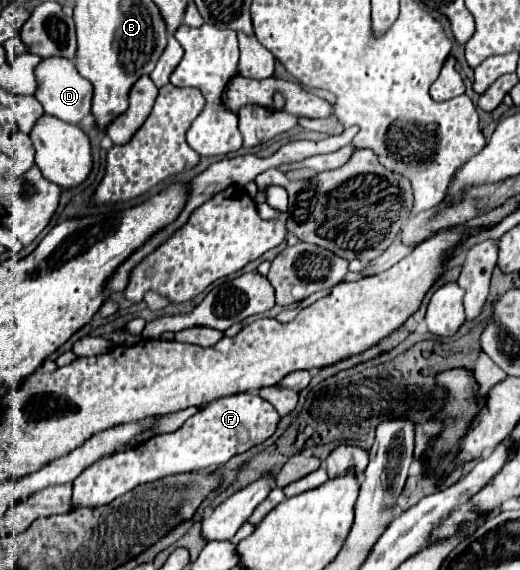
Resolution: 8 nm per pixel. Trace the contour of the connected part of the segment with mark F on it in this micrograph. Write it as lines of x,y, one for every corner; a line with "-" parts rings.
239,393
209,403
203,411
189,417
177,431
153,435
135,449
127,449
97,461
87,467
73,485
73,509
77,507
99,507
125,495
137,485
151,483
169,475
193,473
201,469
215,469
229,461
233,455
245,453
251,447
263,443
273,435
279,423
277,409
259,393

